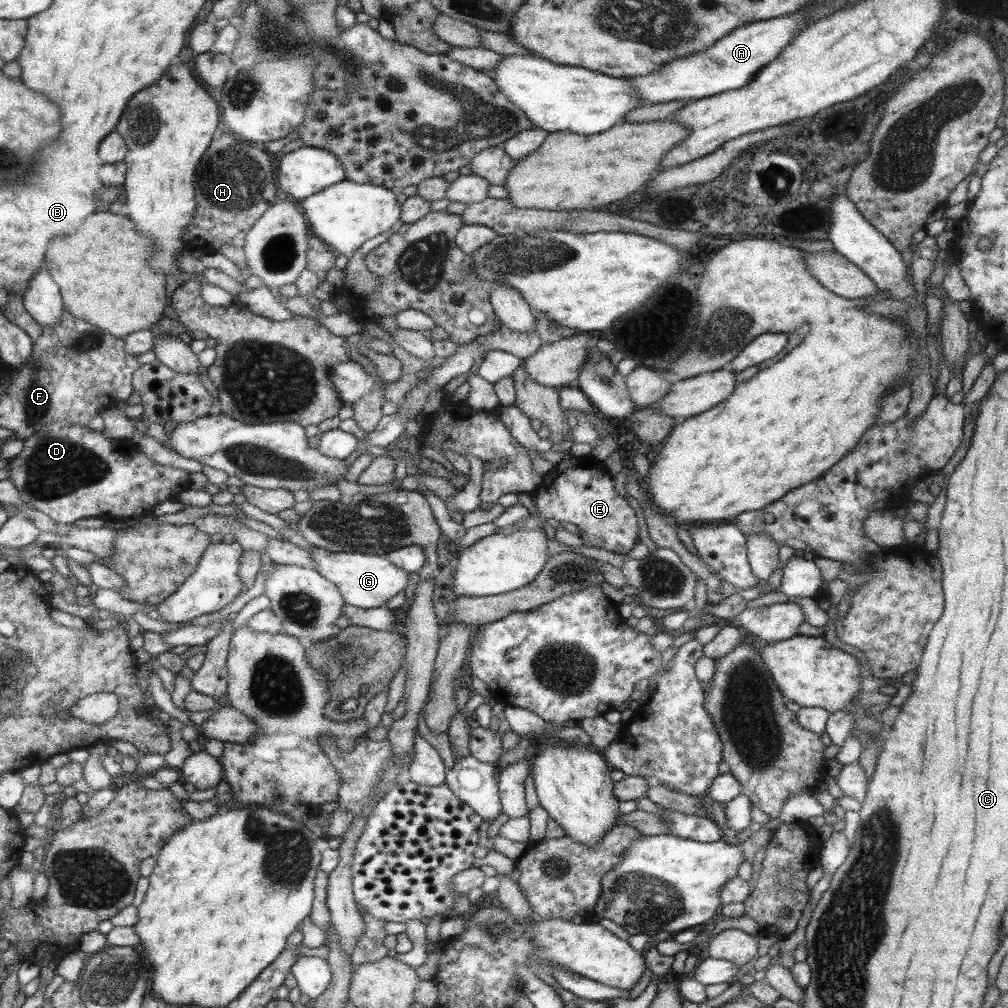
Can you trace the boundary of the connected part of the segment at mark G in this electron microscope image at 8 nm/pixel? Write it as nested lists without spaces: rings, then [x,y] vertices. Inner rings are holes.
[[[314,547],[309,552],[315,565],[315,572],[337,586],[344,604],[350,604],[362,609],[377,608],[403,592],[408,579],[408,572],[390,564],[386,556],[368,556],[360,553],[328,552]]]

